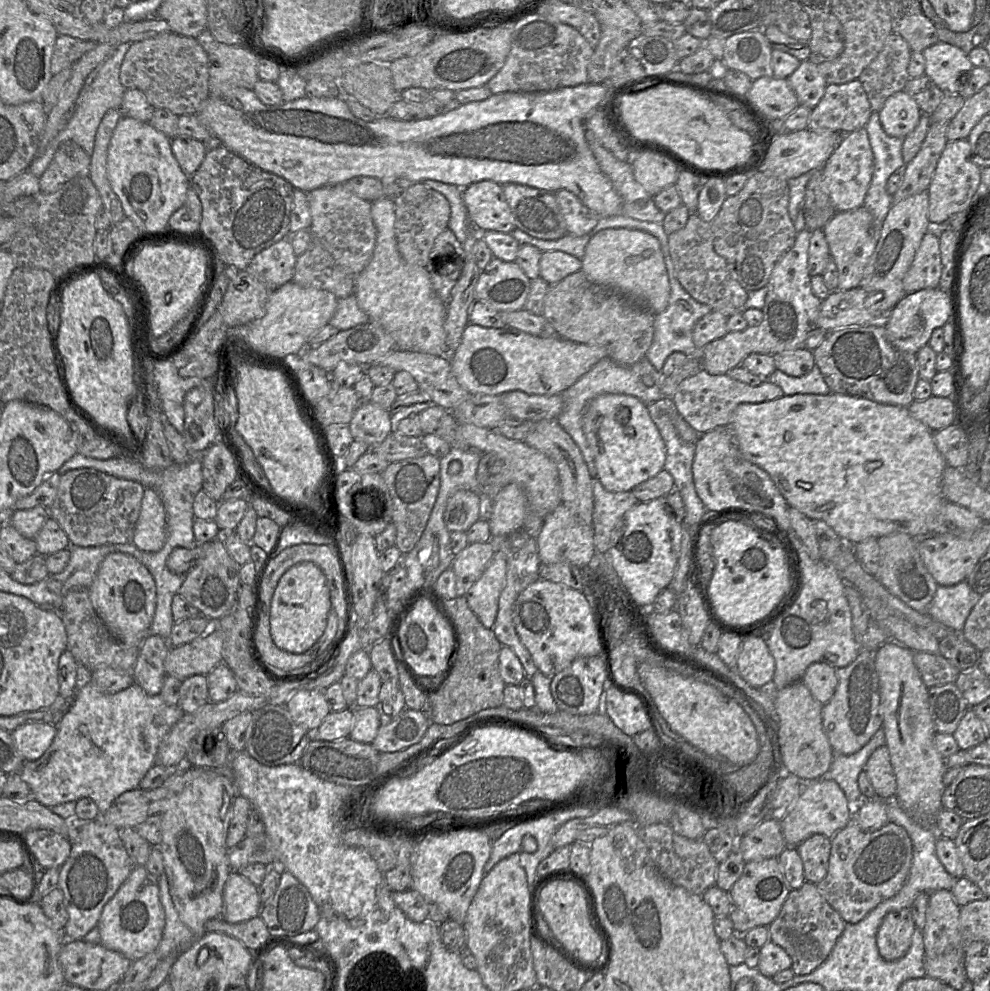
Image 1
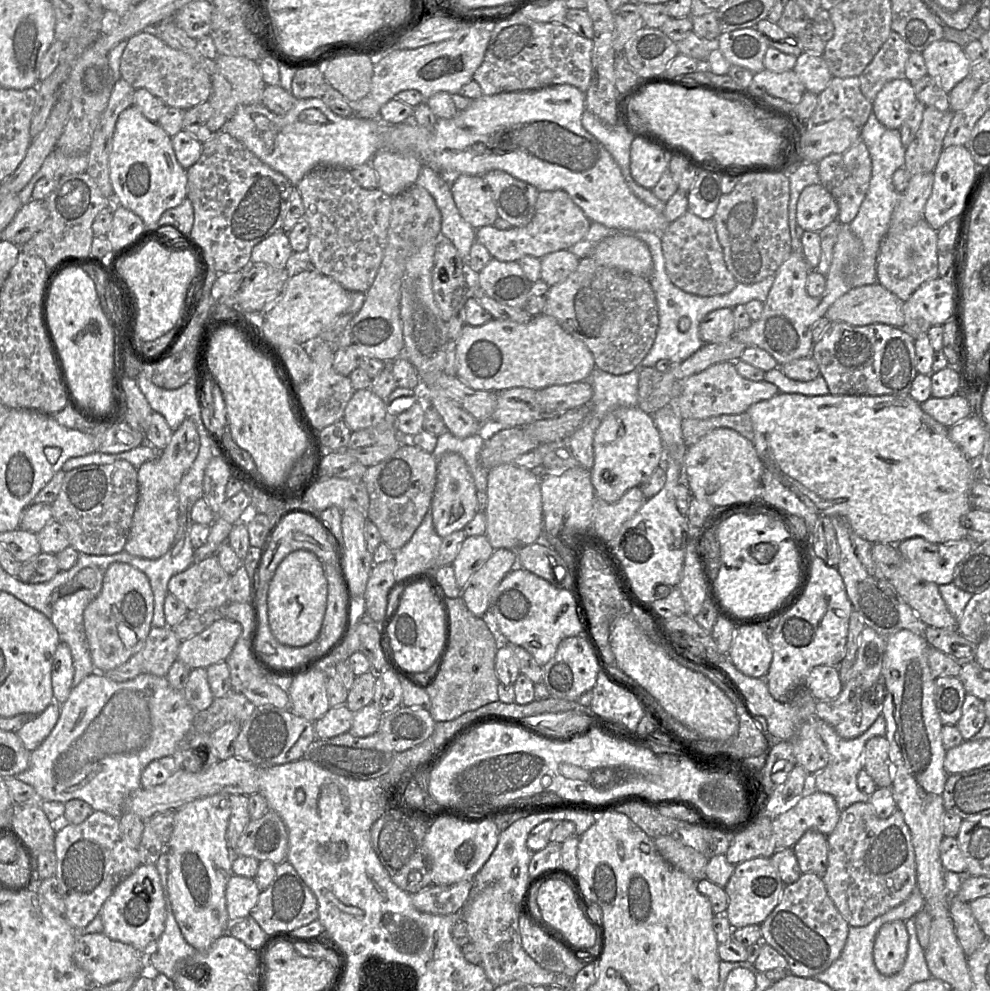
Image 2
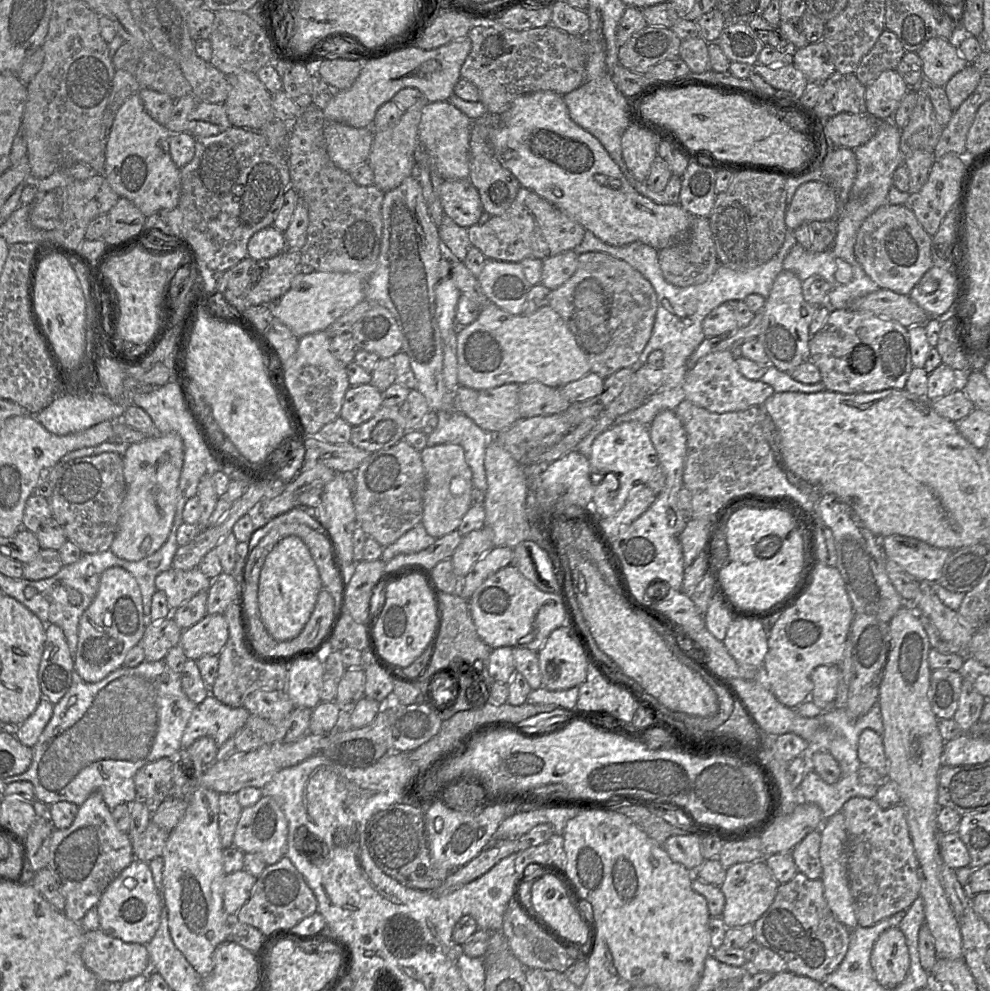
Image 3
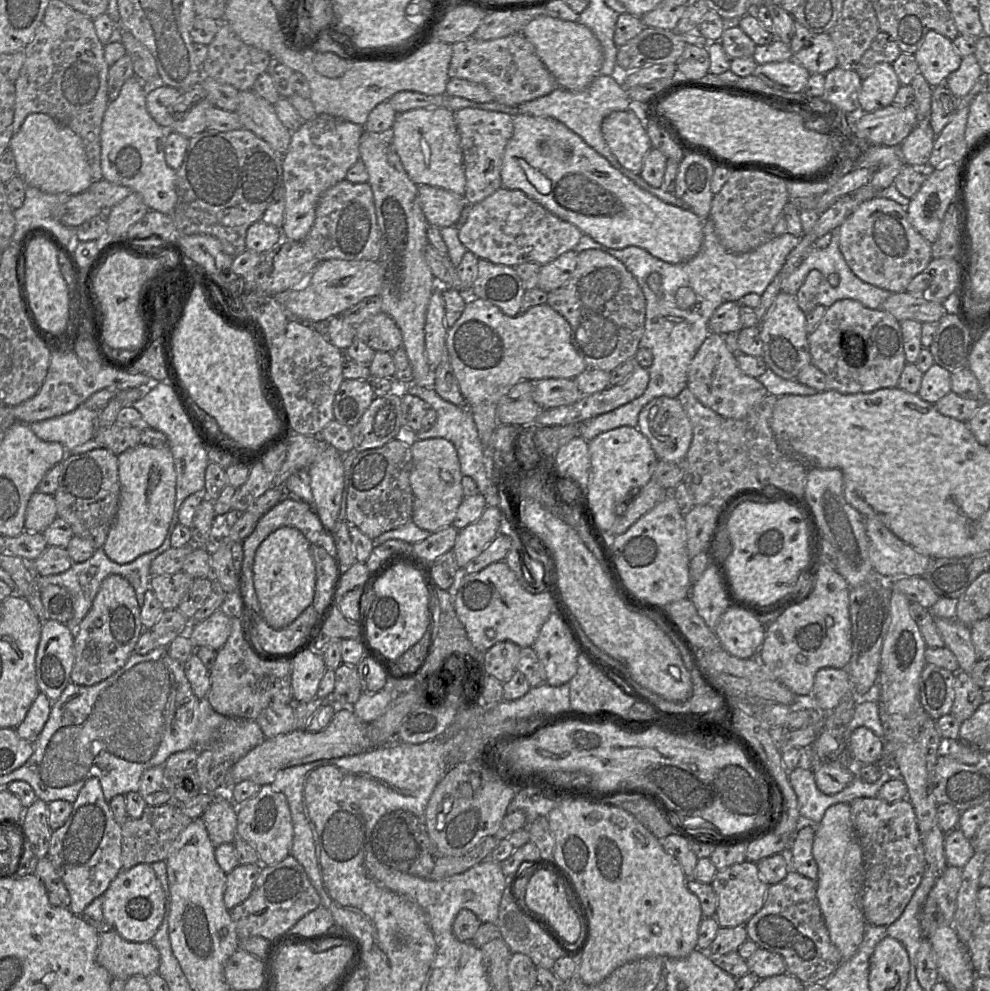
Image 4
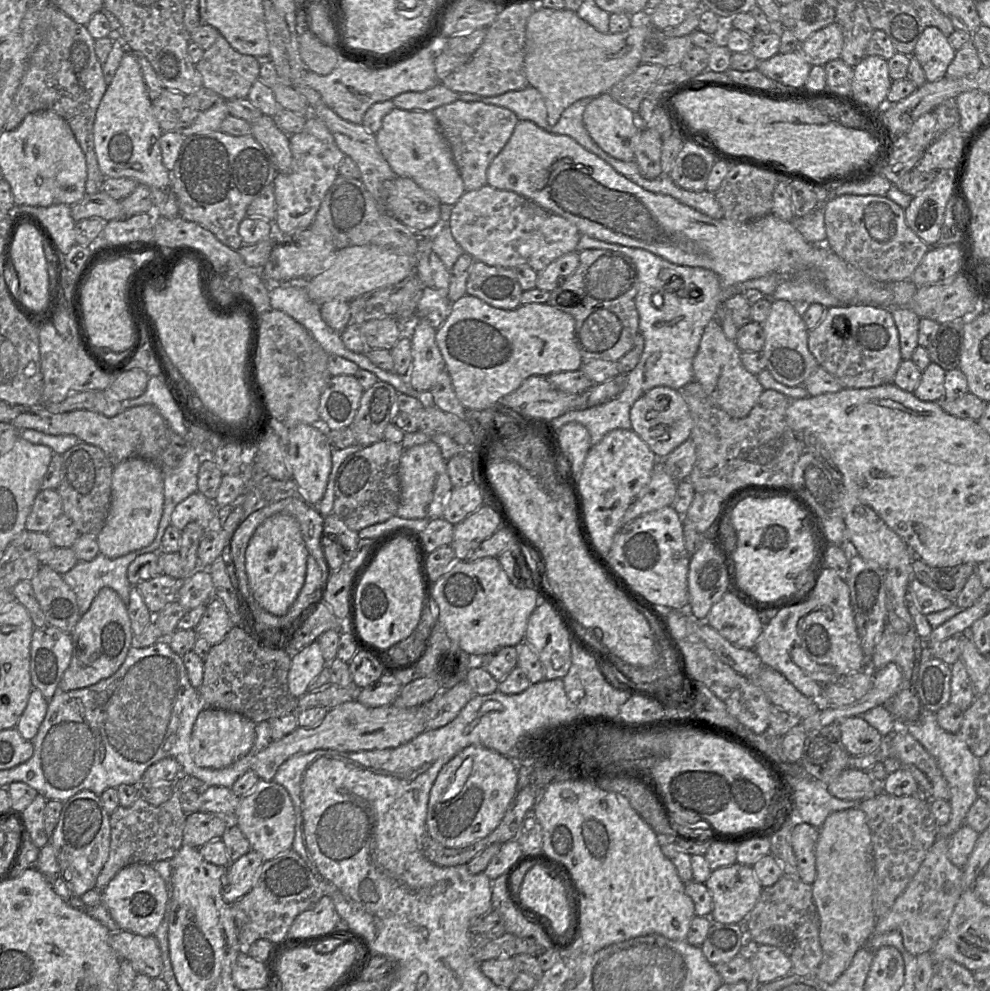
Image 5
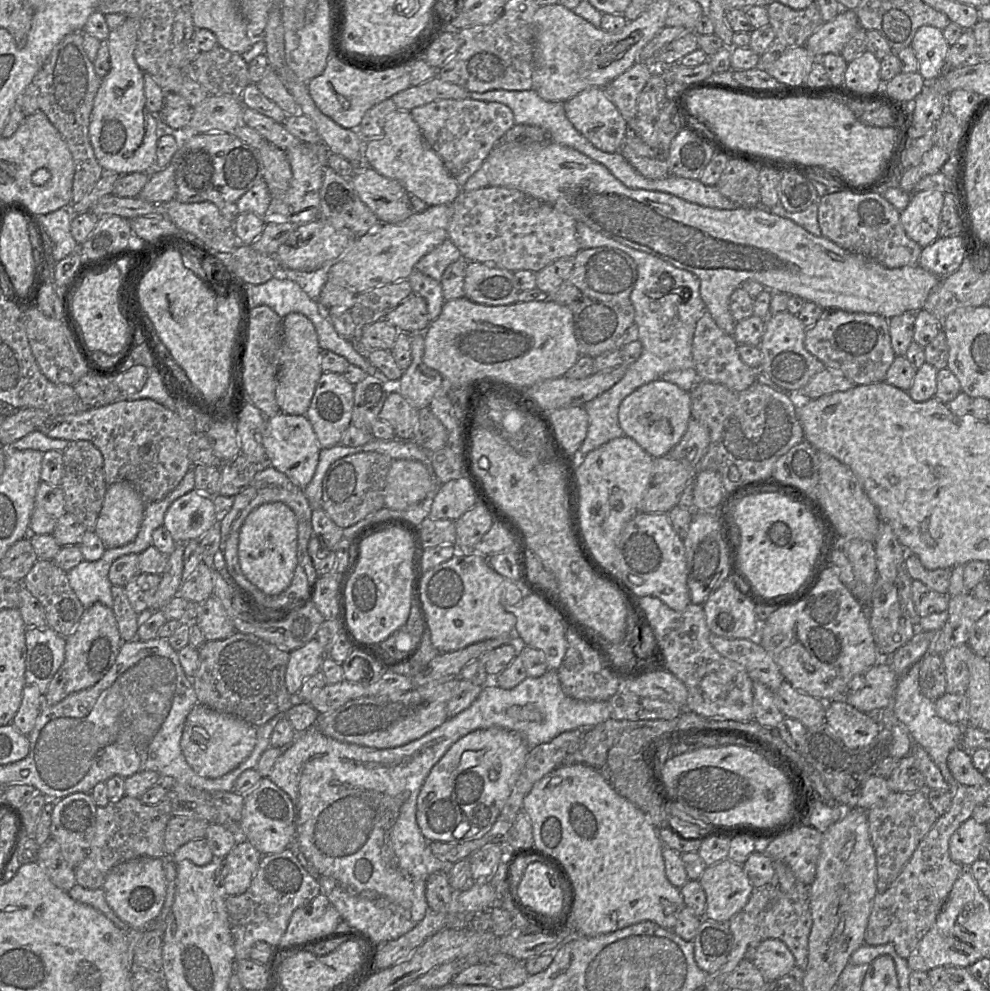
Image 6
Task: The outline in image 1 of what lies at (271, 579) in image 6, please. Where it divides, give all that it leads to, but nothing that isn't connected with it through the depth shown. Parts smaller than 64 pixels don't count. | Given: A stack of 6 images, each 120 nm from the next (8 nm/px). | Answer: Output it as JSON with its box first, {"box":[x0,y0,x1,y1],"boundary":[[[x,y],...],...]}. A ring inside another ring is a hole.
{"box":[270,562,332,653],"boundary":[[[300,562],[280,578],[270,607],[270,631],[275,644],[291,653],[304,653],[323,635],[332,609],[330,591],[323,571],[313,562]]]}

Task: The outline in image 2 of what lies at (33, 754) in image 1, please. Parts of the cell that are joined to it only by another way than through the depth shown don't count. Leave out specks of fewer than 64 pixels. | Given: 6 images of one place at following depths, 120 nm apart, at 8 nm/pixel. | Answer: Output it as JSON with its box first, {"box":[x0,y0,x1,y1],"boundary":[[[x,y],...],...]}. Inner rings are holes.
{"box":[16,702,61,751],"boundary":[[[53,702],[16,731],[28,751],[37,749],[54,729],[60,716],[60,706],[61,704]]]}

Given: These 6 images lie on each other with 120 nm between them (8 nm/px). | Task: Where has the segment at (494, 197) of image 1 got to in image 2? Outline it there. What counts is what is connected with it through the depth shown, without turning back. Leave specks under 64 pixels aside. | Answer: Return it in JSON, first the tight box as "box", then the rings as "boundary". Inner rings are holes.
{"box":[451,176,498,229],"boundary":[[[452,176],[451,192],[462,218],[474,229],[492,226],[498,218],[491,189],[483,176]]]}

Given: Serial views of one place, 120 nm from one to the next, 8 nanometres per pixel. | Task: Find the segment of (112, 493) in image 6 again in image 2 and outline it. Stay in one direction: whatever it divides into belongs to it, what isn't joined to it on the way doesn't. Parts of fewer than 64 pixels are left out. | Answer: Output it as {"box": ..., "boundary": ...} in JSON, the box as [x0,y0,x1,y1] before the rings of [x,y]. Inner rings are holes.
{"box":[124,419,199,559],"boundary":[[[185,419],[174,431],[161,456],[143,463],[137,469],[139,495],[124,551],[146,559],[160,558],[168,551],[178,530],[178,486],[199,449],[197,426],[192,419]]]}

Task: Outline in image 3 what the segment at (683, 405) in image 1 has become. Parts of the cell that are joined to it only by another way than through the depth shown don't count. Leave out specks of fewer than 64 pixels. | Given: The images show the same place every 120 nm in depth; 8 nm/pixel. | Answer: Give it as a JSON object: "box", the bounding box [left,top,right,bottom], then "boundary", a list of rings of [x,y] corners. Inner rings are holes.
{"box":[683,351,775,413],"boundary":[[[714,351],[699,359],[687,371],[683,382],[685,399],[712,413],[745,411],[761,406],[775,391],[760,380],[749,380],[739,371],[736,358],[731,351]]]}

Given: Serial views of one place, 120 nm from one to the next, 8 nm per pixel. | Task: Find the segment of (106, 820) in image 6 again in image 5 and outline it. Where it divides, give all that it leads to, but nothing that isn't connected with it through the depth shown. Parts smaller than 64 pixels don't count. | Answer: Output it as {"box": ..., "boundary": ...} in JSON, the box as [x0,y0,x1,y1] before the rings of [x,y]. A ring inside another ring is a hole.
{"box":[93,775,207,890],"boundary":[[[180,775],[172,784],[171,797],[161,805],[153,806],[138,797],[130,807],[118,806],[110,816],[109,856],[99,873],[93,889],[103,890],[108,882],[125,866],[135,863],[151,864],[173,858],[183,845],[183,829],[186,814],[181,809],[182,793],[195,790],[200,794],[207,788],[201,780]]]}

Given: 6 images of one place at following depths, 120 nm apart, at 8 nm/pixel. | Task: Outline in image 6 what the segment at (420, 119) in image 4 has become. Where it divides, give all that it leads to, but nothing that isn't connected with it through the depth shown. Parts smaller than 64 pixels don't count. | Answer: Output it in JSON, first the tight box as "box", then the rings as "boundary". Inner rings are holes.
{"box":[364,109,461,206],"boundary":[[[397,109],[385,120],[380,137],[364,139],[364,163],[382,176],[398,181],[409,195],[415,195],[428,206],[452,205],[461,192],[440,156],[425,141],[409,111]]]}

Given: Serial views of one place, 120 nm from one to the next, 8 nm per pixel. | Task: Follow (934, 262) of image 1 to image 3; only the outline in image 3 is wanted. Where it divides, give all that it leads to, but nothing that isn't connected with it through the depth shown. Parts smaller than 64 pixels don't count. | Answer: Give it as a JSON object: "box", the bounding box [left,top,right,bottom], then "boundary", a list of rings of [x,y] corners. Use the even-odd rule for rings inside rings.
{"box":[854,203,933,295],"boundary":[[[888,203],[863,221],[856,235],[854,254],[865,273],[881,289],[909,295],[933,266],[931,244],[932,236],[923,229],[908,204]]]}

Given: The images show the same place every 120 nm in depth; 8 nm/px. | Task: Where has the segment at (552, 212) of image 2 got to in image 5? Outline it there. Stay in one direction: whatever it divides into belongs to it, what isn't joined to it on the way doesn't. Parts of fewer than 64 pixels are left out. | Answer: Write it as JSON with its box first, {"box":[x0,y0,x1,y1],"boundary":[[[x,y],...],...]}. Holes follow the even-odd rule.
{"box":[448,185,581,272],"boundary":[[[489,185],[465,191],[452,207],[448,226],[456,242],[475,261],[510,269],[528,265],[537,272],[559,257],[576,251],[581,236],[577,227],[564,217],[514,192]]]}

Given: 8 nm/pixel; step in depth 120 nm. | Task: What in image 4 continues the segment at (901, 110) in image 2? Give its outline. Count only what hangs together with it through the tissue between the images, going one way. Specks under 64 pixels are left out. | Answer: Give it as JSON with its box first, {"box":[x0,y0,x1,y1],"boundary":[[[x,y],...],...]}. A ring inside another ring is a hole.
{"box":[859,63,901,112],"boundary":[[[878,63],[872,72],[862,79],[859,104],[862,112],[872,112],[893,103],[901,86],[890,63]]]}

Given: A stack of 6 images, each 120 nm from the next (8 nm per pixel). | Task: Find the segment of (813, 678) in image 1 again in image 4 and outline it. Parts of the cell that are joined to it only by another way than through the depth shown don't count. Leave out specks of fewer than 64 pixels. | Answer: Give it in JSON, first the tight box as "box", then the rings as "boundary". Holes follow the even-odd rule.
{"box":[808,667,853,712],"boundary":[[[827,667],[817,671],[808,695],[813,696],[818,709],[831,712],[849,691],[853,691],[853,684],[847,669]]]}

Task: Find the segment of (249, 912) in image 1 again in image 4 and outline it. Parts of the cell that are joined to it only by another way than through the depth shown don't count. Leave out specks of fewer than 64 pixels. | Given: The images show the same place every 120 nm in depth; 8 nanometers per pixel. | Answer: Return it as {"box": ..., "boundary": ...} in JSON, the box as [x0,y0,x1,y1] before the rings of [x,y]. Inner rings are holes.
{"box":[223,863,263,911],"boundary":[[[261,863],[239,864],[226,875],[223,900],[229,911],[250,896],[263,867]]]}

